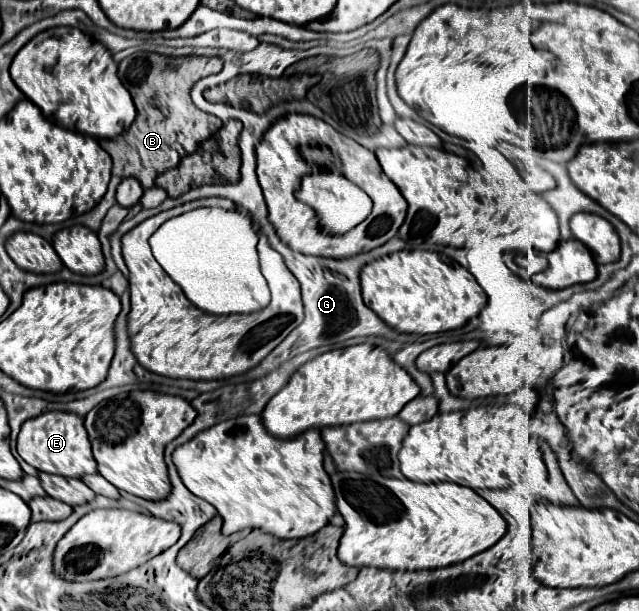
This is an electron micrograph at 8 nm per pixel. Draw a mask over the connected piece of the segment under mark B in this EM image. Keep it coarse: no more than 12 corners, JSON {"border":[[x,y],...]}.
{"border":[[133,53],[119,63],[137,117],[97,139],[143,187],[221,119],[189,99],[221,57]]}

